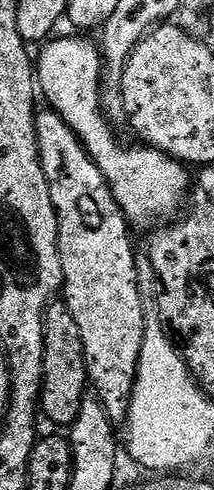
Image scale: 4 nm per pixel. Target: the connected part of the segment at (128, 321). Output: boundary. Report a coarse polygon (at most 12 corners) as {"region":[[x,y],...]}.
{"region":[[60,113],[36,141],[86,378],[130,414],[148,314],[104,173]]}

